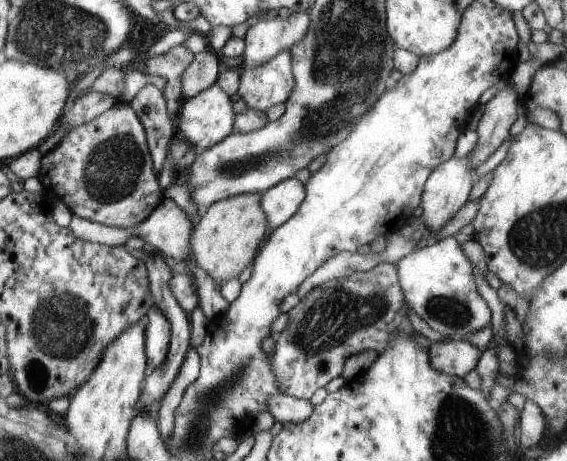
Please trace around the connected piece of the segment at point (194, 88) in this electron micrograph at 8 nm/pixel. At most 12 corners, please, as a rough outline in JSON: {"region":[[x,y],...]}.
{"region":[[207,48],[181,78],[186,99],[216,83],[223,66]]}

